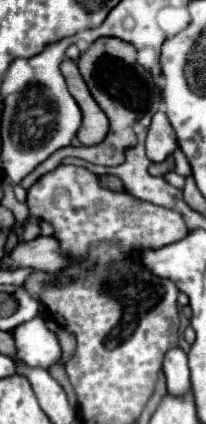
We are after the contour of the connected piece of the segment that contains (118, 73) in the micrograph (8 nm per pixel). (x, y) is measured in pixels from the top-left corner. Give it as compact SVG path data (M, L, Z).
M99 38L91 44L91 48L87 52L81 54L81 58L77 60L79 64L79 70L81 70L81 76L85 78L85 84L89 86L95 102L101 106L101 110L105 110L109 122L111 122L111 128L109 128L109 134L105 136L105 140L97 146L67 146L67 148L61 148L57 150L55 154L51 154L45 162L41 162L31 174L27 174L23 180L21 180L21 186L23 188L29 188L31 184L35 184L43 174L55 170L61 160L65 156L77 156L77 158L83 158L91 164L103 164L103 166L119 166L121 162L125 162L125 150L135 146L137 140L135 140L135 132L133 132L133 124L147 112L147 106L149 106L149 86L147 86L147 78L139 74L137 70L137 50L133 44L121 40L121 38Z

